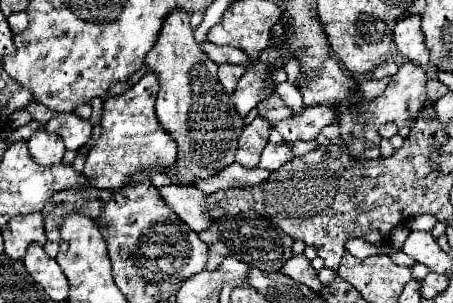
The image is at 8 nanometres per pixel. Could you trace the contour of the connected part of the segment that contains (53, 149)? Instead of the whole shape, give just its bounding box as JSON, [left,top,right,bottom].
[28,128,66,166]

